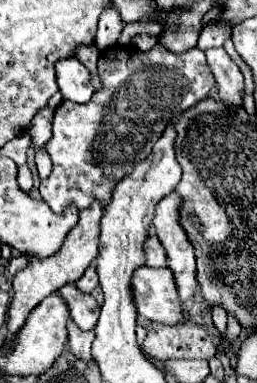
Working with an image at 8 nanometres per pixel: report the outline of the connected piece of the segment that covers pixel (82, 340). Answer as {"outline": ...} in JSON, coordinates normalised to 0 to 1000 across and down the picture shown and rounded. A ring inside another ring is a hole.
{"outline":[[[280,833],[265,838],[265,869],[272,869],[272,880],[265,880],[272,916],[288,922],[296,937],[342,948],[358,937],[350,906],[358,906],[358,890],[366,890],[366,869],[358,864],[311,864],[304,849]]]}

